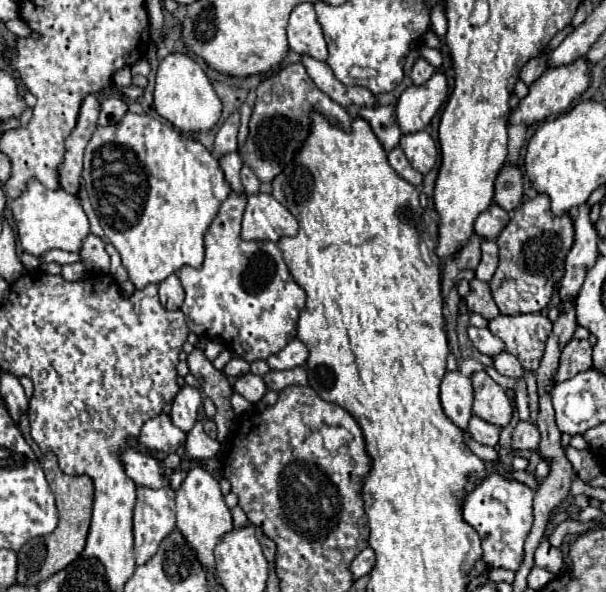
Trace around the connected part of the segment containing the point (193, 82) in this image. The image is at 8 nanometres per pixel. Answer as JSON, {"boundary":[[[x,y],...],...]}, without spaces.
{"boundary":[[[174,53],[174,55],[168,55],[158,67],[156,89],[154,89],[154,109],[160,117],[170,121],[178,131],[200,133],[200,131],[210,131],[218,123],[222,103],[216,97],[212,83],[204,75],[202,67],[196,61],[188,59],[186,55]]]}

